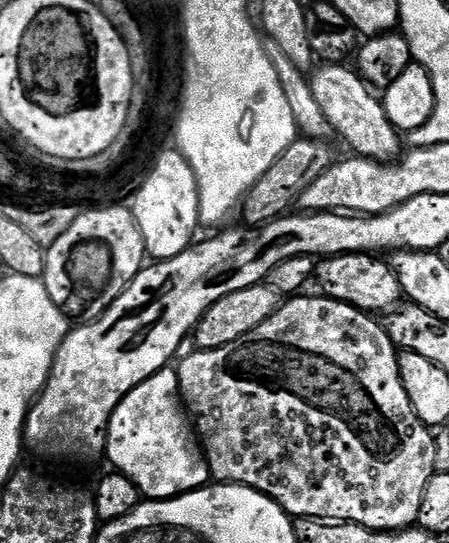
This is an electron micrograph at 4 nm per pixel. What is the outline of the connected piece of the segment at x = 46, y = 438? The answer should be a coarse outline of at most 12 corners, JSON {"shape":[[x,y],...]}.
{"shape":[[418,196],[297,214],[145,264],[77,324],[27,448],[103,458],[118,403],[218,299],[305,256],[420,249]]}

